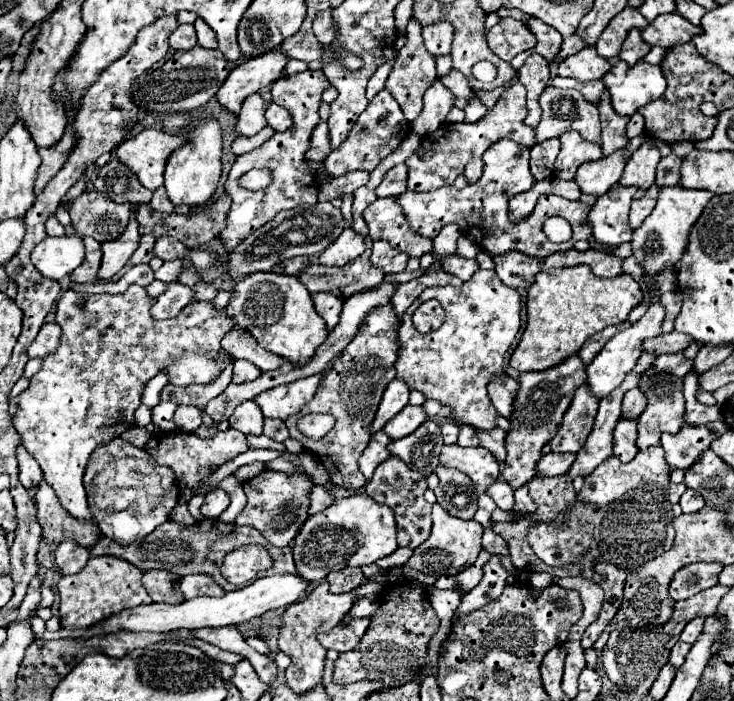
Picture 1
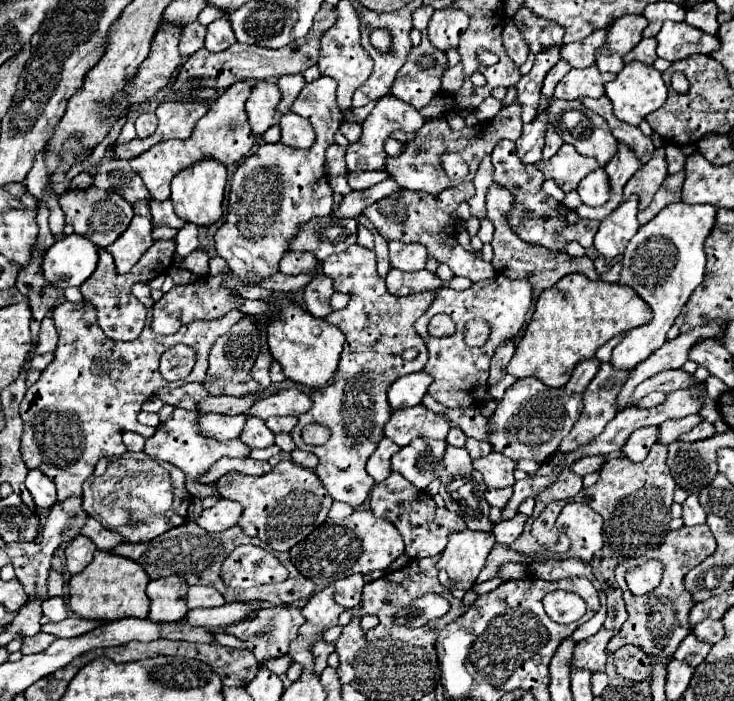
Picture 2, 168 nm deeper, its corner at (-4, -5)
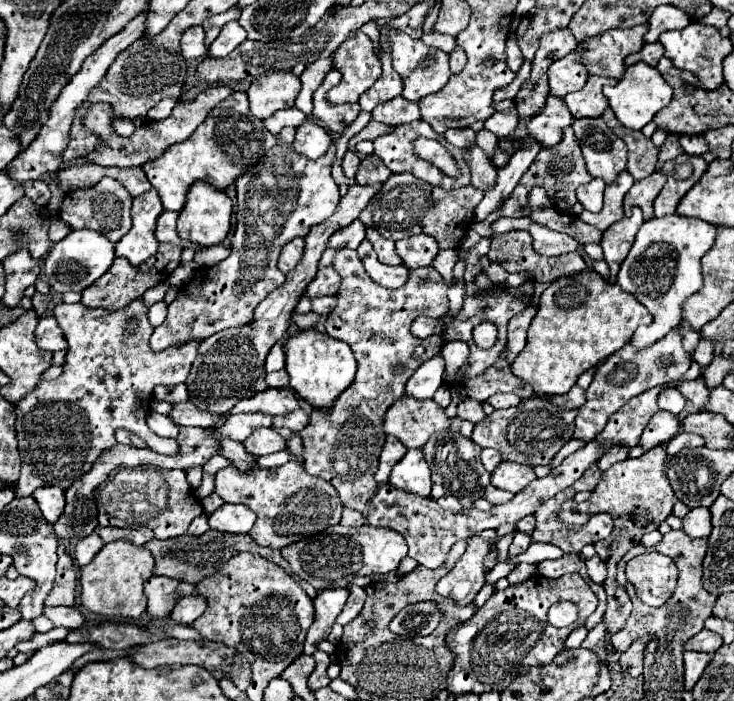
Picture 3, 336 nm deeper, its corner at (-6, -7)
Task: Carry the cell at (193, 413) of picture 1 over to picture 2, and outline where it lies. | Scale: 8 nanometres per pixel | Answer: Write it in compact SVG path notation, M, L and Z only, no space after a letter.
M204 414L198 418L198 424L204 434L216 440L232 440L238 438L244 428L246 414L240 416L220 416L220 414Z

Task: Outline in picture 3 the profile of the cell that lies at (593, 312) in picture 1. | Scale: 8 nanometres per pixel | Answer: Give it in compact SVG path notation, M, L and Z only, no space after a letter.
M594 270L564 276L558 282L552 282L540 296L538 314L534 316L530 328L528 328L528 342L526 348L518 354L518 358L512 364L512 374L528 382L534 392L538 394L566 394L578 380L582 372L596 366L600 360L608 358L616 350L620 350L634 334L638 326L652 324L650 312L628 292L622 292L618 284L608 284L602 280L600 274Z

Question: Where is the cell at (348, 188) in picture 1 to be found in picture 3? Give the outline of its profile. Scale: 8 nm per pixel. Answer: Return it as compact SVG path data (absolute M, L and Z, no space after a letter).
M368 156L360 162L358 172L356 172L356 184L366 186L374 182L386 182L392 176L392 172L378 160L378 156Z

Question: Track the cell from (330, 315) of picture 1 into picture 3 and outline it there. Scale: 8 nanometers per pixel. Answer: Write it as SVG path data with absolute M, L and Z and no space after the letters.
M330 266L324 268L316 274L316 278L310 282L310 286L306 288L306 296L308 298L322 298L322 296L334 296L338 292L340 286L340 276L338 272Z

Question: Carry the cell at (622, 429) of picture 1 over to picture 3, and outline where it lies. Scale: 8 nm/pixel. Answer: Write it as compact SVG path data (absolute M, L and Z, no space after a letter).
M656 412L652 416L652 420L648 422L648 426L644 428L642 436L640 436L640 448L644 452L652 450L658 444L664 444L668 440L672 440L678 432L680 432L680 418L670 414L670 412Z

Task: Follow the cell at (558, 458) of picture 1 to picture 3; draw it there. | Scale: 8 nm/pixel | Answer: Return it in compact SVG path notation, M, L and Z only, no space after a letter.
M612 446L606 454L604 454L604 458L600 458L598 460L598 470L606 470L606 468L610 468L612 464L616 464L616 462L620 462L620 460L624 460L628 456L628 446Z

